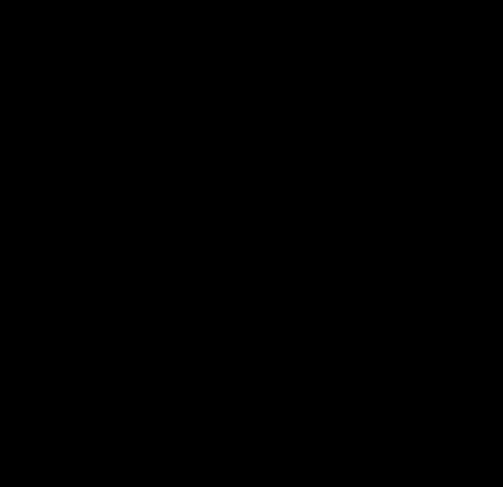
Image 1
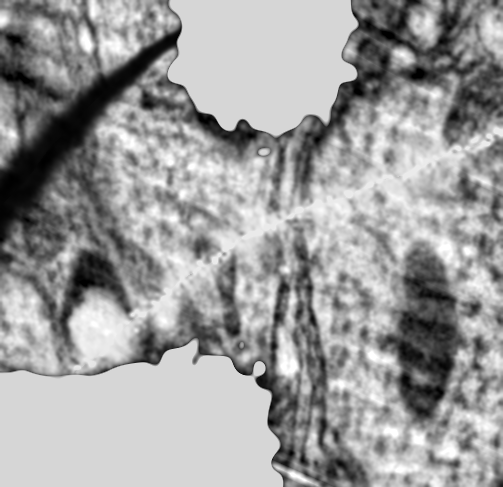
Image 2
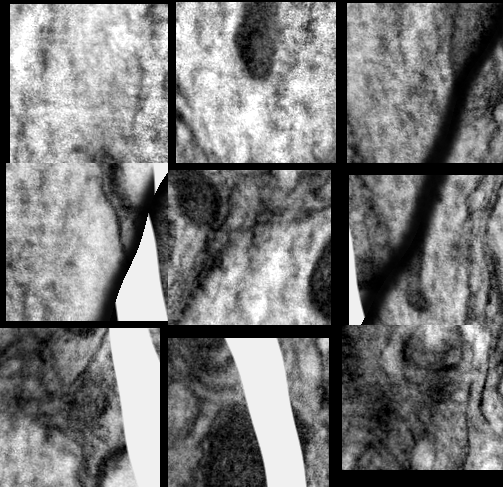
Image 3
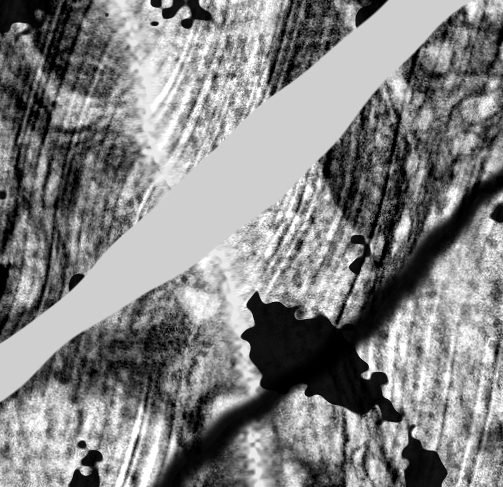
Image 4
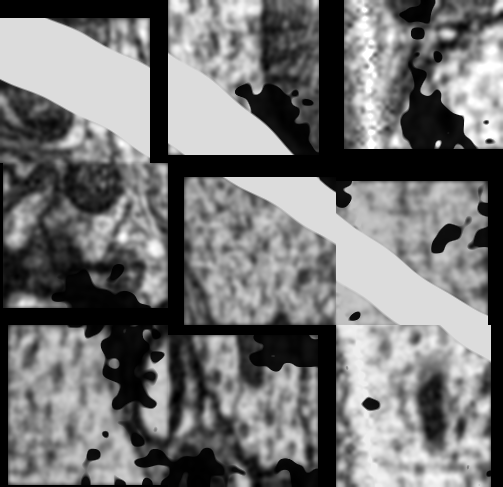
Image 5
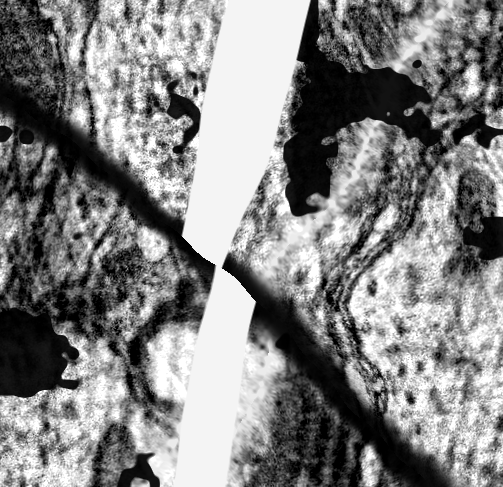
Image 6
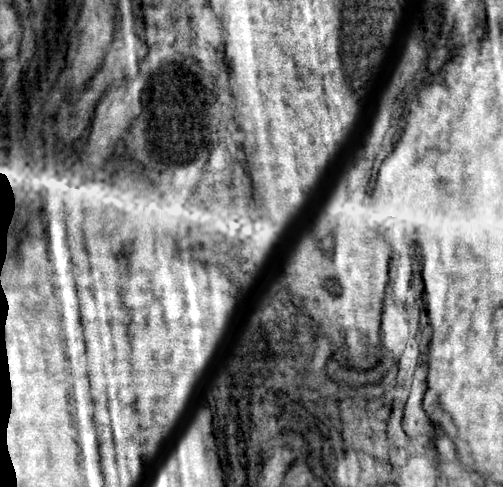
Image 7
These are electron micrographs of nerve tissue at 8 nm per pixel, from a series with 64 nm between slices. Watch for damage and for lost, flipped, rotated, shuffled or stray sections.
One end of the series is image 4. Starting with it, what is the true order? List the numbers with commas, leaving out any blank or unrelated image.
4, 6, 5, 3, 7, 2

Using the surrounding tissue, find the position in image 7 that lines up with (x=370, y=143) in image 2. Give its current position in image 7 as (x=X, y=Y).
(x=471, y=90)

